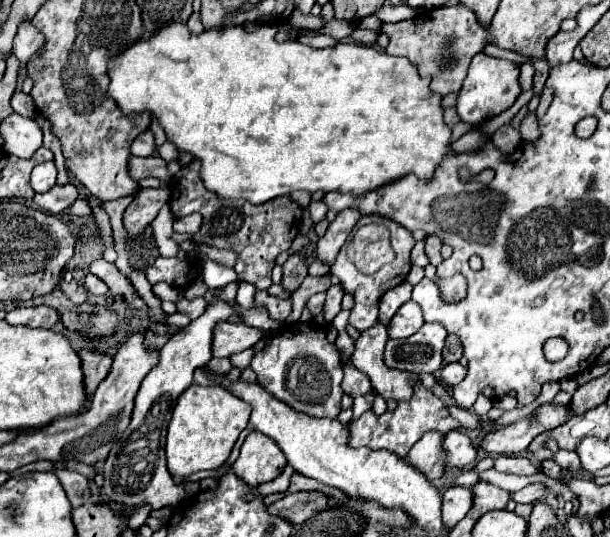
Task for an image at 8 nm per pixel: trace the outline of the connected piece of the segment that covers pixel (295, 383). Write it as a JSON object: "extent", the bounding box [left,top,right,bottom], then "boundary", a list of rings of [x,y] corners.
{"extent":[250,323,344,417],"boundary":[[[316,323],[290,325],[264,349],[256,351],[250,367],[254,369],[258,383],[268,393],[274,393],[274,397],[280,401],[286,401],[290,407],[312,417],[338,417],[344,395],[340,387],[344,377],[342,361],[334,343],[326,339],[324,329],[316,327]]]}

